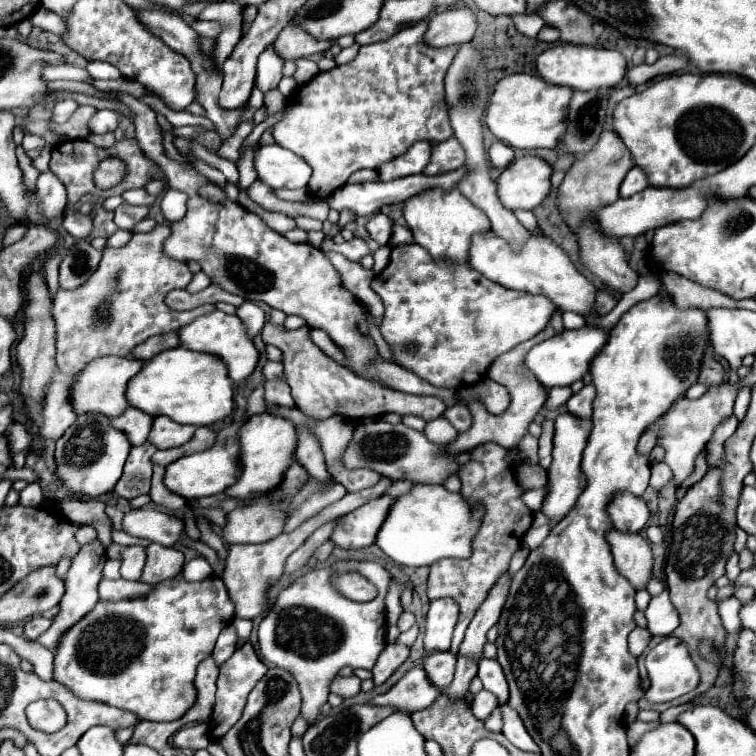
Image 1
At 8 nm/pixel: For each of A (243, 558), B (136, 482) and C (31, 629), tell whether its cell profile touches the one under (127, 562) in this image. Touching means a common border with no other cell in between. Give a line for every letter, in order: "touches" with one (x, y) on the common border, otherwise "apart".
A: apart
B: apart
C: apart

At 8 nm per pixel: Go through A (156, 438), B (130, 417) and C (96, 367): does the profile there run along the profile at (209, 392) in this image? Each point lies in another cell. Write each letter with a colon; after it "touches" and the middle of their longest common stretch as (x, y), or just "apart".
A: touches (176, 422)
B: touches (142, 410)
C: touches (131, 381)

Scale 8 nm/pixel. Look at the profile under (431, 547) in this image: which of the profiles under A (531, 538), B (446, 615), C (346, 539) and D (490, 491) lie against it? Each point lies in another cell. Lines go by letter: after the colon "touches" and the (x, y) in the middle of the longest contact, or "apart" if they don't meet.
A: apart
B: apart
C: touches (383, 520)
D: touches (473, 536)

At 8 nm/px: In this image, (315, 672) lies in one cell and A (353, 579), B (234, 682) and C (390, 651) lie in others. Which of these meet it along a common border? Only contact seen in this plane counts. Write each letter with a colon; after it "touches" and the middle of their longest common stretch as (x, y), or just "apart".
A: touches (347, 596)
B: touches (262, 657)
C: touches (378, 657)

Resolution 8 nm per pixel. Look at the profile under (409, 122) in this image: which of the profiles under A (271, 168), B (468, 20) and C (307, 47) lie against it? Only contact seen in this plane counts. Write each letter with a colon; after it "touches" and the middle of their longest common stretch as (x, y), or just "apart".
A: touches (298, 156)
B: touches (433, 46)
C: apart

